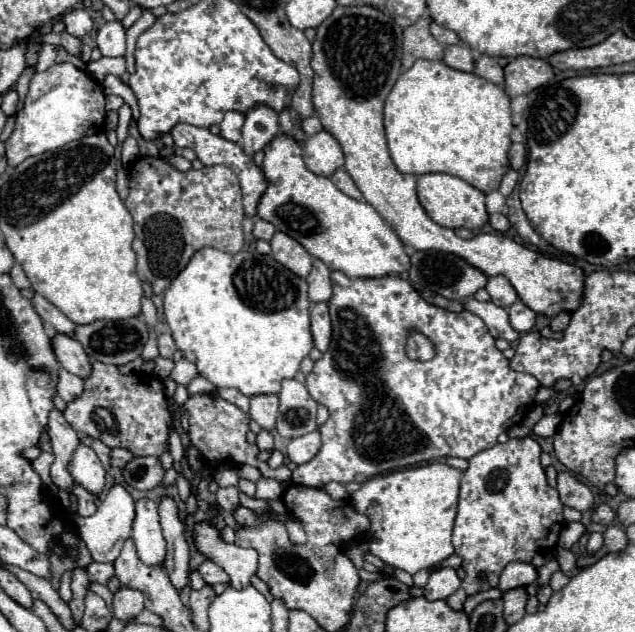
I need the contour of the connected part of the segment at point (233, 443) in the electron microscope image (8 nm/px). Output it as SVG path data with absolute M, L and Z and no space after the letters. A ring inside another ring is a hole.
M195 394L185 402L185 410L189 414L189 438L193 446L203 454L207 462L217 462L217 460L231 460L235 464L249 464L261 470L265 478L273 478L277 482L289 482L291 470L287 466L281 468L269 468L265 462L257 460L259 448L247 444L245 434L249 432L249 414L237 408L235 404L223 400L217 394Z

